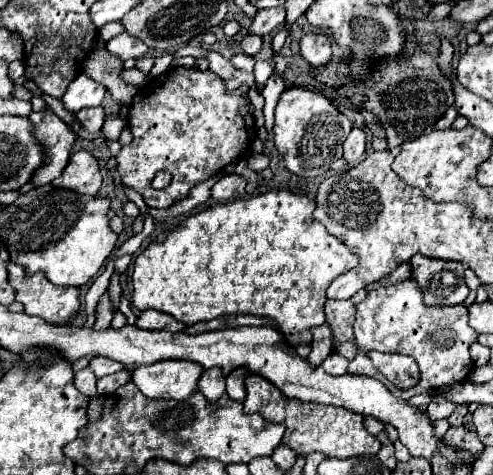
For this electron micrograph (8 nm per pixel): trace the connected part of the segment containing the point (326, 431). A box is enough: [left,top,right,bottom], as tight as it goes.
[244,374,380,458]

